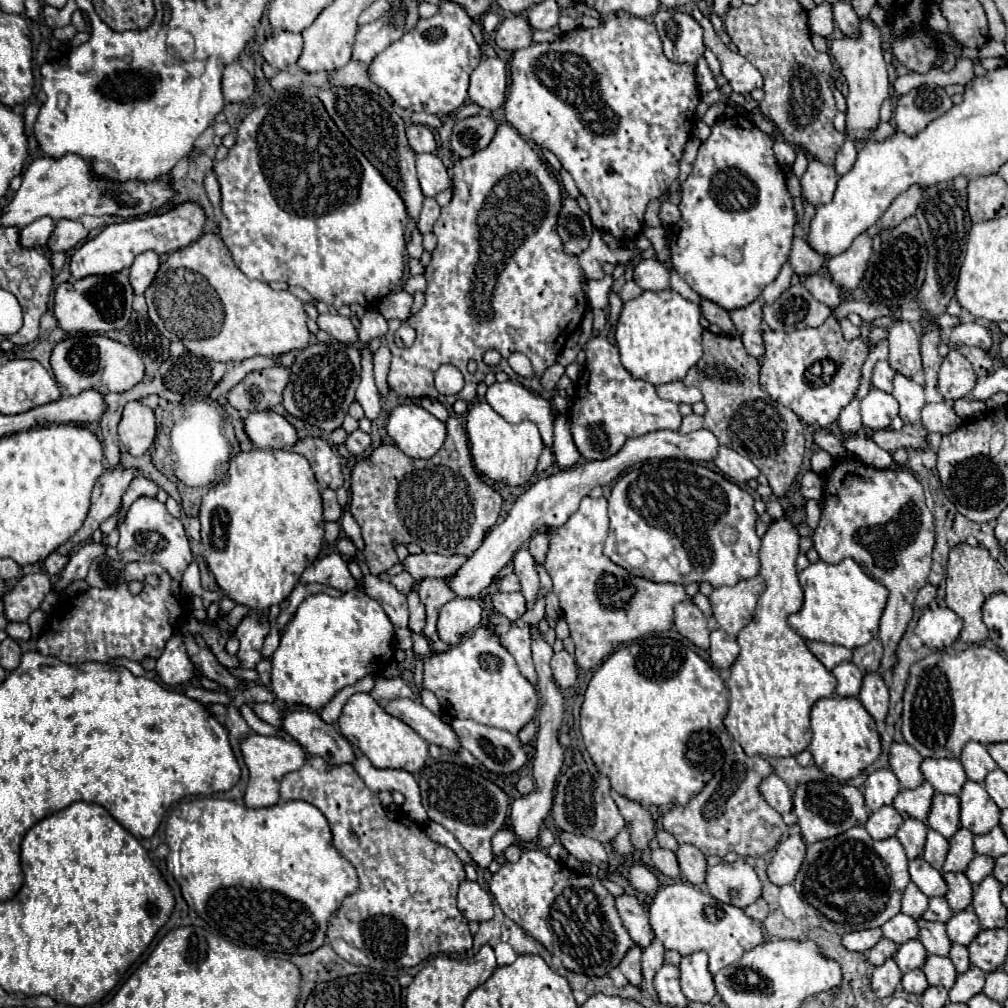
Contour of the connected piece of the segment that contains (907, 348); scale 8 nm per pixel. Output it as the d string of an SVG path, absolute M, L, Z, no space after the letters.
M898 321L888 333L890 355L888 363L892 369L904 377L918 379L922 371L920 361L920 335L908 321Z

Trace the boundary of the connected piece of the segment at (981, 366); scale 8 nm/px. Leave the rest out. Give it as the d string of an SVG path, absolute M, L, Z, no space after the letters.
M958 347L958 351L964 357L970 359L970 363L972 363L972 367L974 367L974 371L976 371L978 377L984 377L984 375L988 375L992 371L994 363L992 363L992 359L990 359L990 355L986 351L976 349L976 347Z

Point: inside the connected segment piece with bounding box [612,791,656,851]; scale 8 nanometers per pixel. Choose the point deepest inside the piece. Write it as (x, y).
(641, 825)

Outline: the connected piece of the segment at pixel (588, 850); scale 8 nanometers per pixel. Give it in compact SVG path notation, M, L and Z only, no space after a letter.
M560 833L560 843L576 859L592 863L592 865L598 865L602 871L608 871L608 853L606 853L606 847L600 841L584 837L584 835Z

